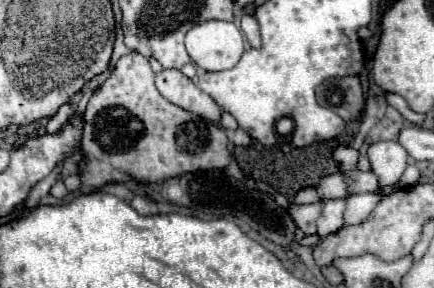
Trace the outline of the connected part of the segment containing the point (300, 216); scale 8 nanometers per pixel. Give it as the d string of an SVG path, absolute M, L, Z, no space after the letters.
M321 202L315 204L291 204L289 214L303 234L315 234L315 220L321 214Z

